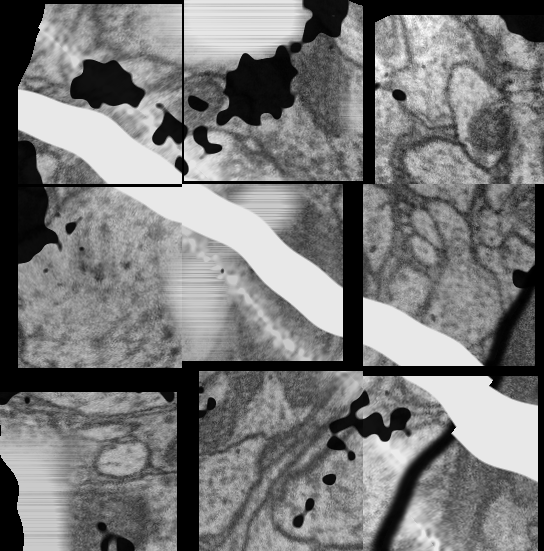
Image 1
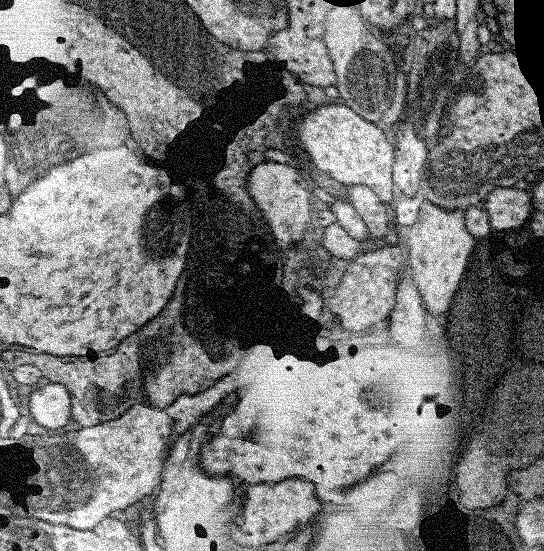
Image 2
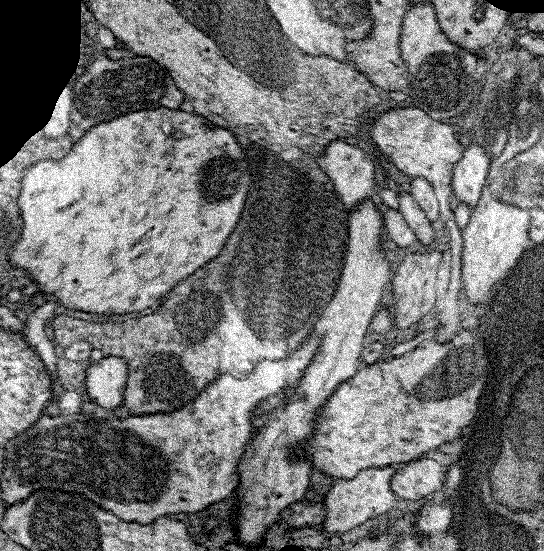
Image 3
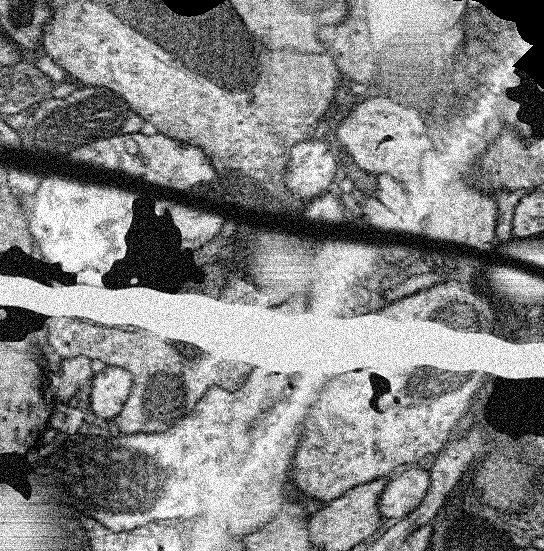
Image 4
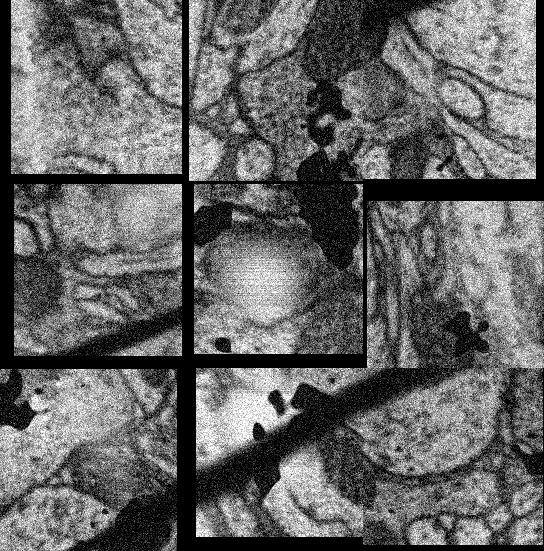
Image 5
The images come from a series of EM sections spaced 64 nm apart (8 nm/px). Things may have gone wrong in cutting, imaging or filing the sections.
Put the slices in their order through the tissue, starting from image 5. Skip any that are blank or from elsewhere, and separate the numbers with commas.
5, 4, 3, 2, 1

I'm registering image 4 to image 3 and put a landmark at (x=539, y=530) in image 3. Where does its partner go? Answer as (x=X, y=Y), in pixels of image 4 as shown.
(x=527, y=522)

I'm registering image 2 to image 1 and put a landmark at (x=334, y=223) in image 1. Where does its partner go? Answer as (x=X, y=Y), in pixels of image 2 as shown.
(x=248, y=212)

